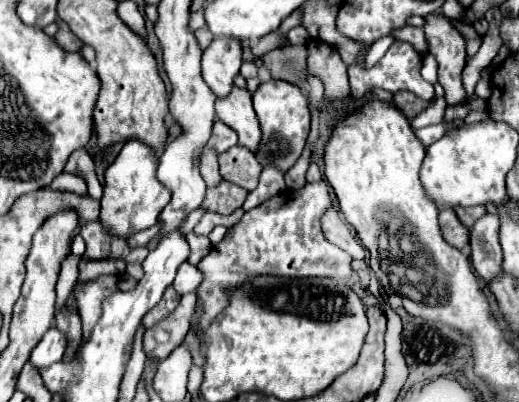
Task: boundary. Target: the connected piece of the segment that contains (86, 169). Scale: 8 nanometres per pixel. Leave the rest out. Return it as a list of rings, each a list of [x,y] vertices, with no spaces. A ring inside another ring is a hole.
[[[78,149],[70,155],[70,159],[64,167],[64,173],[72,173],[72,175],[82,177],[88,185],[88,195],[92,195],[94,199],[102,199],[102,185],[96,177],[96,165],[86,149]]]

